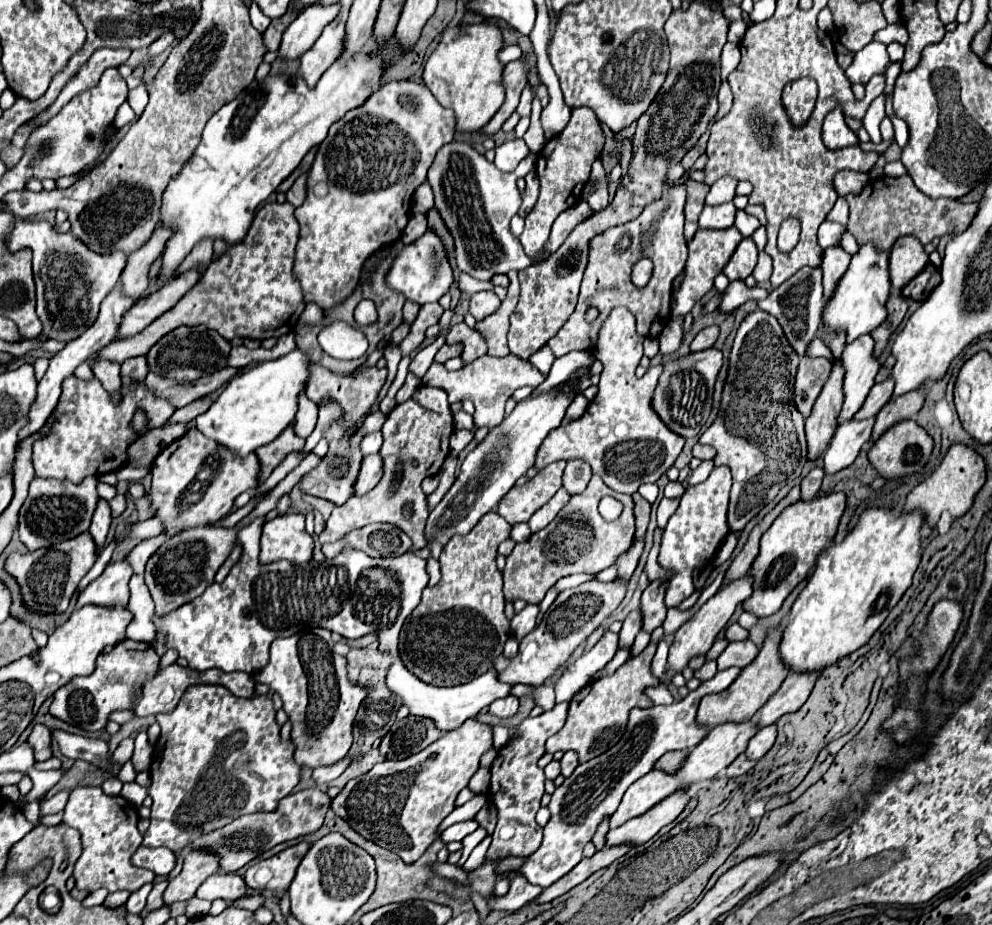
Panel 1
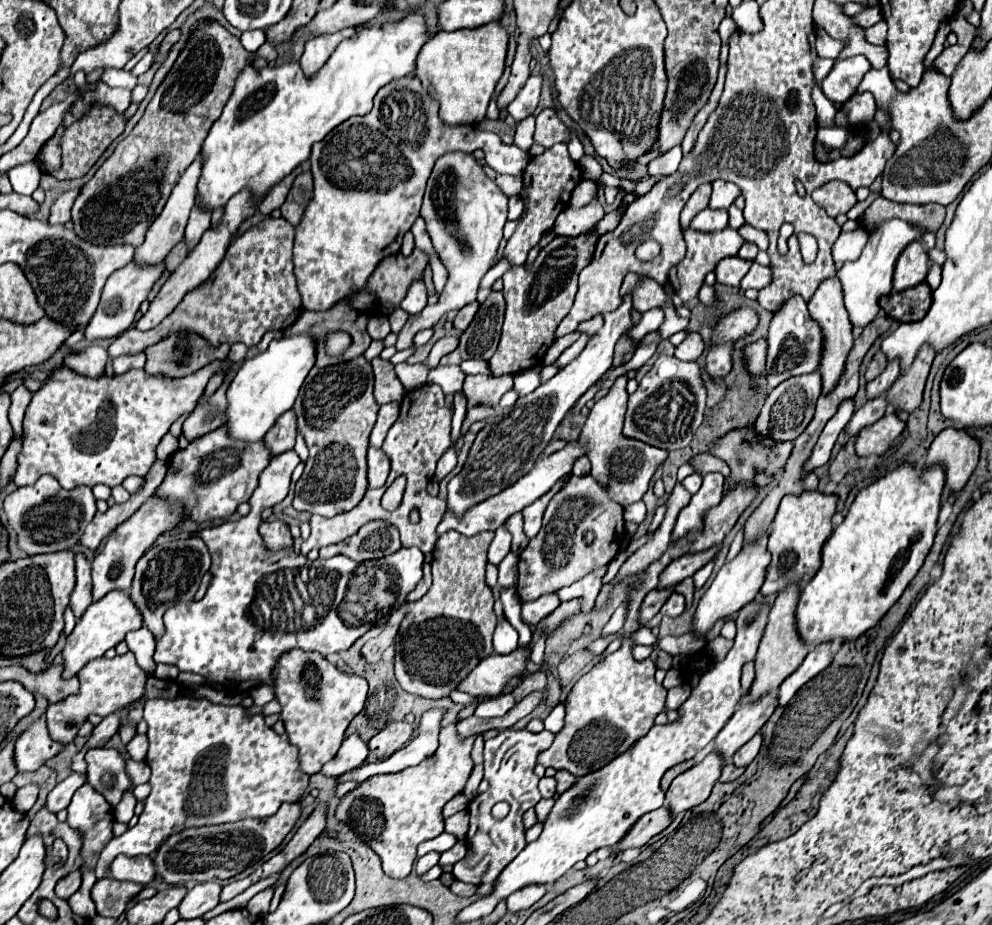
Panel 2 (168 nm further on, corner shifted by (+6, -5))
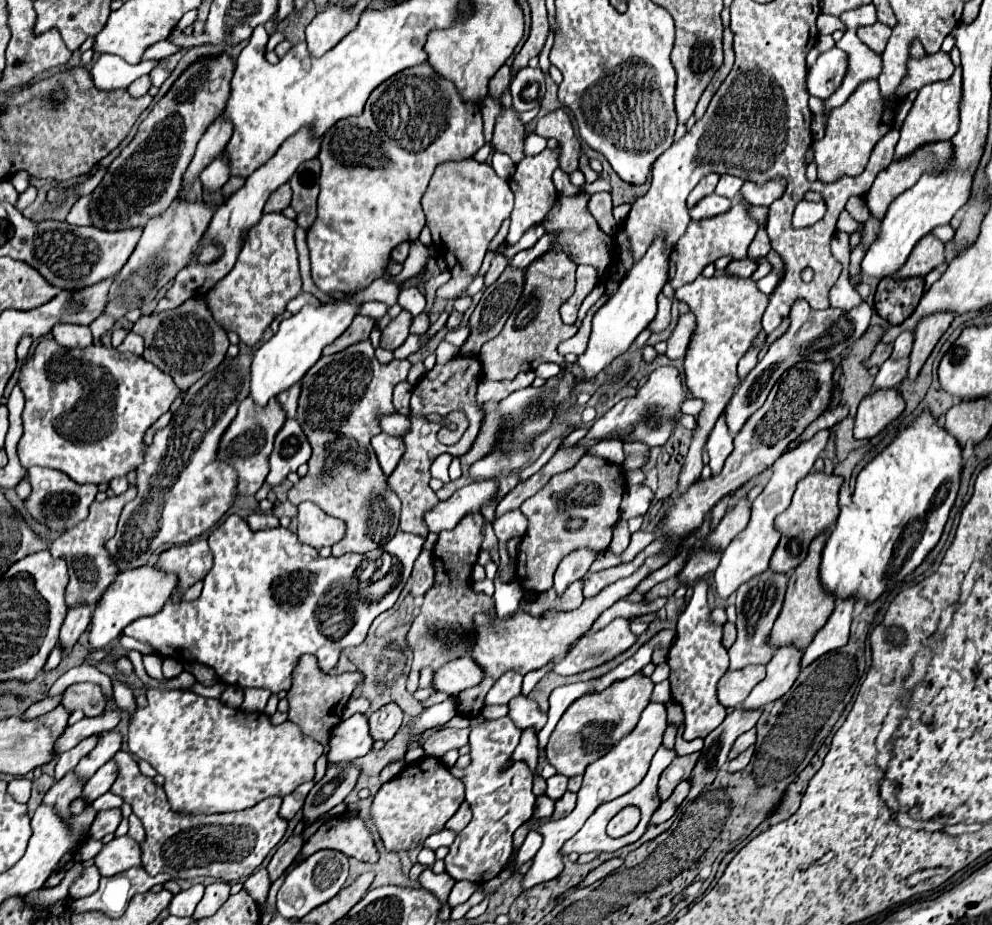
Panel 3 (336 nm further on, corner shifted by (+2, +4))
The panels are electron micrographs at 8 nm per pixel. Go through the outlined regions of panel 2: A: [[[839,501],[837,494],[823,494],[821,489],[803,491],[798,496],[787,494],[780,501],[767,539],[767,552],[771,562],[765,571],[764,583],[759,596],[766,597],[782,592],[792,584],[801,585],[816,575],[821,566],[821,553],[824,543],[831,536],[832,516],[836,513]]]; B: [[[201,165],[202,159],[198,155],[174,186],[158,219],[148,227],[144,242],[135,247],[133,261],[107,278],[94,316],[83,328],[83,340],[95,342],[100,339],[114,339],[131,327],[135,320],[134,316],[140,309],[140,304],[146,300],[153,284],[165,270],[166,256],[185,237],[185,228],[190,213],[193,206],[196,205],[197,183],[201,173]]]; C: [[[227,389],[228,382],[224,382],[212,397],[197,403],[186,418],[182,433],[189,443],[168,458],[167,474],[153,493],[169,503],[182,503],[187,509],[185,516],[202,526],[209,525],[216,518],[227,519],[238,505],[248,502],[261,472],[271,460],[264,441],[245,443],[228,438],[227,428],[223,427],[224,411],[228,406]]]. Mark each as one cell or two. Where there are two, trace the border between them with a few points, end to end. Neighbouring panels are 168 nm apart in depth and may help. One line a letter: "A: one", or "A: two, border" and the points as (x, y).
A: one
B: two, border (132, 261), (137, 264), (163, 263)
C: two, border (222, 427), (207, 431), (189, 441)

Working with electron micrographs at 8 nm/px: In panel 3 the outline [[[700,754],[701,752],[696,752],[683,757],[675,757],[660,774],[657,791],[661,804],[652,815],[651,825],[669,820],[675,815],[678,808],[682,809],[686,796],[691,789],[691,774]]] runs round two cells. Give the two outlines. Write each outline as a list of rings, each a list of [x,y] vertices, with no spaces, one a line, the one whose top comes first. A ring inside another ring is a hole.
[[[701,752],[691,753],[681,757],[675,757],[674,760],[660,774],[657,786],[658,796],[661,802],[664,802],[669,795],[672,795],[674,788],[682,781],[687,781],[691,778],[694,766],[698,762]]]
[[[691,780],[682,781],[676,788],[672,795],[669,795],[664,802],[658,806],[658,810],[652,815],[650,824],[656,825],[669,820],[675,815],[678,808],[682,809],[682,805],[686,800],[686,796],[691,789]]]

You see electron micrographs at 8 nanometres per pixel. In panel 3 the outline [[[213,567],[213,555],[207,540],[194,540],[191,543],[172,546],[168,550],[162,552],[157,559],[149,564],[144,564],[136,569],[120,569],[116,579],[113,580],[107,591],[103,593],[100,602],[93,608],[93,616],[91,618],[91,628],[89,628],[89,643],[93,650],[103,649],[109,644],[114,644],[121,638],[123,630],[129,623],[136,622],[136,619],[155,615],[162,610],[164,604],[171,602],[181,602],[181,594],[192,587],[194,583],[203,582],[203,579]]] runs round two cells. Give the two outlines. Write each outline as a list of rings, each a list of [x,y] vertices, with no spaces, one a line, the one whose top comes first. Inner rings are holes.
[[[194,540],[191,543],[172,546],[153,561],[156,566],[168,573],[176,573],[179,583],[172,594],[171,602],[181,602],[181,594],[203,579],[213,567],[213,555],[207,540]]]
[[[144,564],[136,569],[120,569],[107,591],[103,593],[100,602],[93,608],[91,628],[89,628],[89,643],[93,650],[103,649],[114,644],[121,638],[123,630],[136,619],[155,615],[162,610],[164,604],[171,600],[176,590],[179,578],[176,573],[161,570],[156,564]]]

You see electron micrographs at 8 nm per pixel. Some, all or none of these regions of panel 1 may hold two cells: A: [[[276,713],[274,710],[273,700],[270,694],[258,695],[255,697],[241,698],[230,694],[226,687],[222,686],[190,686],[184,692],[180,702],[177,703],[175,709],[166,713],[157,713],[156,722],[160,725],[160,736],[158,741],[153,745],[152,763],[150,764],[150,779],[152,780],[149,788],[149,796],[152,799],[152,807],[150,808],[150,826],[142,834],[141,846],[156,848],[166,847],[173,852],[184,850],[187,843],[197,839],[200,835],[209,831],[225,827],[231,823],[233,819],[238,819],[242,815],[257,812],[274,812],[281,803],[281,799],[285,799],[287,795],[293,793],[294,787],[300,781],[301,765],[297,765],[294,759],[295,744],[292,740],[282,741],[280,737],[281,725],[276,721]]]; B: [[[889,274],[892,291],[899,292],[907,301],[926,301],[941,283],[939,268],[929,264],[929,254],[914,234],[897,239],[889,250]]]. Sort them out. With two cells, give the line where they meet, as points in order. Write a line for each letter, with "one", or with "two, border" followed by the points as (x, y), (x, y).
A: one
B: two, border (928, 263), (913, 278), (898, 291)

